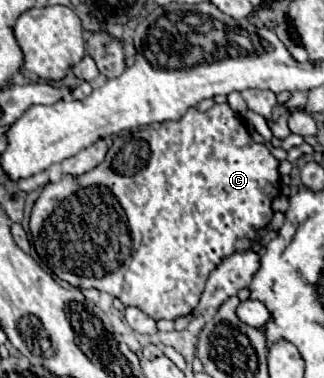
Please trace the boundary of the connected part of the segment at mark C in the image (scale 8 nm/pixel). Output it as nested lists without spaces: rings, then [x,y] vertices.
[[[215,104],[207,112],[199,112],[197,108],[189,108],[187,114],[177,122],[161,122],[159,126],[145,126],[137,130],[123,132],[121,136],[113,138],[113,146],[109,148],[105,160],[93,168],[91,172],[85,172],[83,176],[71,176],[65,174],[59,182],[45,184],[37,202],[31,210],[29,230],[33,238],[33,246],[41,258],[41,262],[61,280],[69,282],[75,288],[95,288],[99,292],[107,292],[115,298],[119,298],[125,306],[137,306],[147,316],[159,320],[173,320],[181,314],[191,312],[203,294],[205,282],[209,274],[221,264],[221,260],[233,252],[243,252],[253,246],[255,232],[263,226],[267,226],[273,218],[271,202],[279,194],[279,160],[269,152],[265,144],[257,144],[251,140],[245,122],[239,114],[235,114],[229,104]]]

